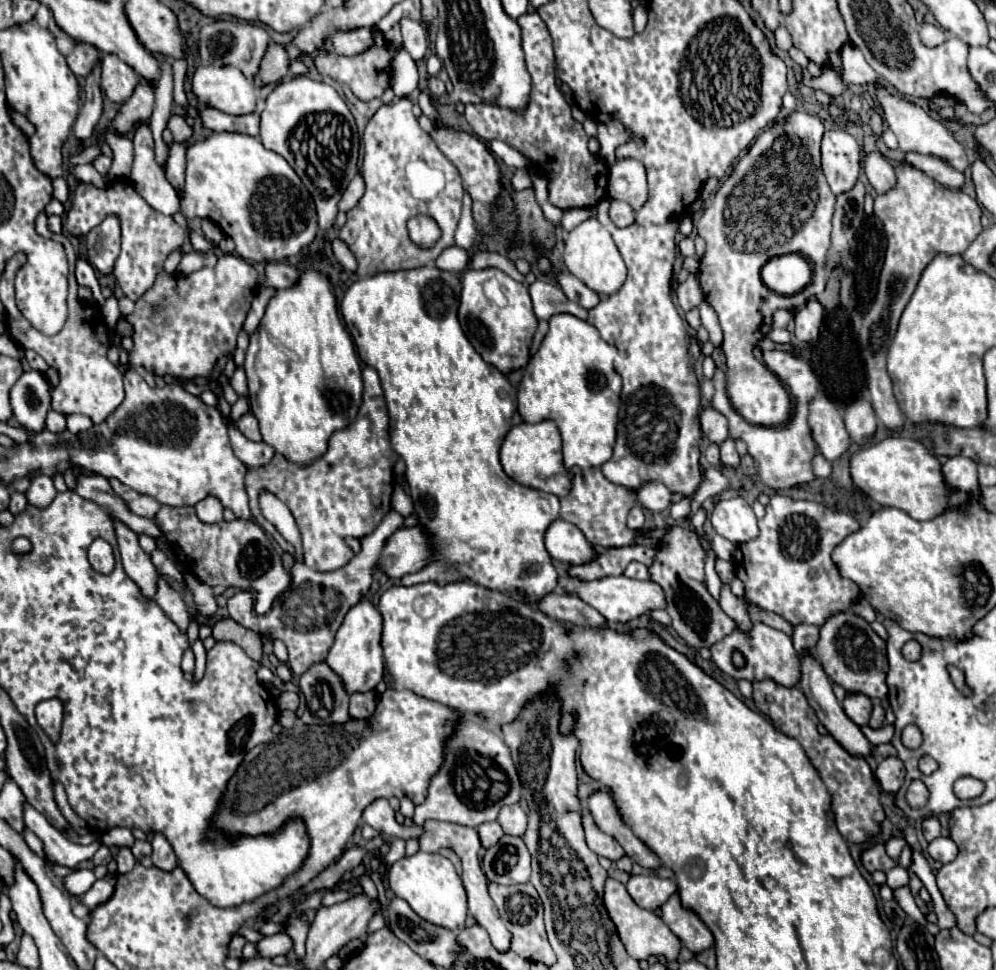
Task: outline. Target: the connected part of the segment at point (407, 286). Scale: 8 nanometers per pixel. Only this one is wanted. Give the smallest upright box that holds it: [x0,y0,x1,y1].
[341,267,559,601]

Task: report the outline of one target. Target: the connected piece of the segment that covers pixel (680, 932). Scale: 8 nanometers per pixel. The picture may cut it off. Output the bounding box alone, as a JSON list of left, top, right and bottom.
[661,893,713,953]

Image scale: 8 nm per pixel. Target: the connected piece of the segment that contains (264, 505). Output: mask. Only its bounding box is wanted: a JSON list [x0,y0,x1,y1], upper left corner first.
[259,493,301,551]

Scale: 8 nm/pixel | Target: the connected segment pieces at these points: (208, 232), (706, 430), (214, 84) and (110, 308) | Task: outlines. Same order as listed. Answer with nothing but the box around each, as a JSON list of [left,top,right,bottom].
[[201,219,224,244],[699,403,729,443],[191,65,255,115],[101,297,121,327]]

